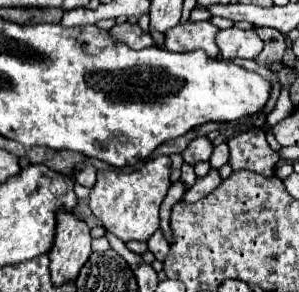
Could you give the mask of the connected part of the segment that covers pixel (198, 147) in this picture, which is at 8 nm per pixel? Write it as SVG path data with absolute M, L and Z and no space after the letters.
M205 136L203 138L195 138L187 146L187 150L183 152L183 162L195 166L197 162L209 162L211 154L213 154L213 144Z

